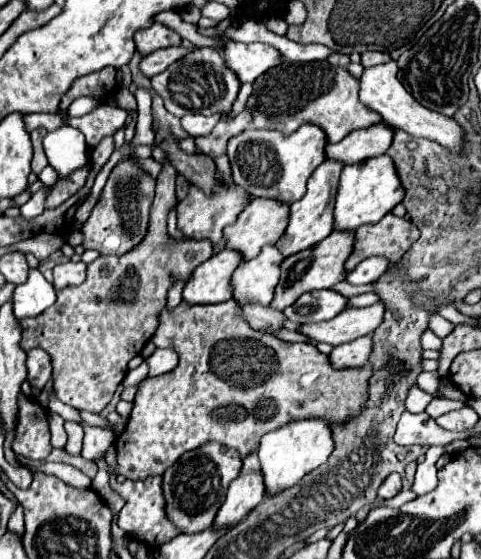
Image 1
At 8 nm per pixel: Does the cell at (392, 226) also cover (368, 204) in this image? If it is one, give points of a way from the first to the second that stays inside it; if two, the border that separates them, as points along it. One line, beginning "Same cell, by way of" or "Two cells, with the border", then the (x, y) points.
Two cells, with the border (354, 232), (361, 226), (376, 224), (383, 216), (391, 212)

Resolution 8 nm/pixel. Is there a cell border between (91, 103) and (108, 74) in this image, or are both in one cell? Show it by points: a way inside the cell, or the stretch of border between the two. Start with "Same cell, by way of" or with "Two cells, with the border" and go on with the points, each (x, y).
Two cells, with the border (66, 115), (69, 106), (80, 97), (91, 95), (96, 97), (96, 99), (99, 99), (101, 102)

